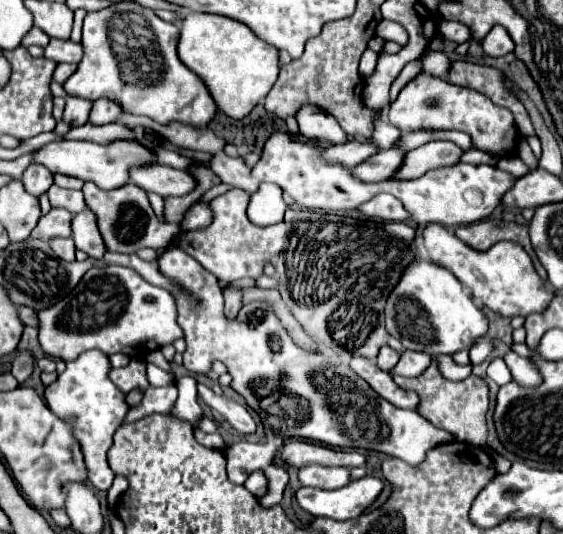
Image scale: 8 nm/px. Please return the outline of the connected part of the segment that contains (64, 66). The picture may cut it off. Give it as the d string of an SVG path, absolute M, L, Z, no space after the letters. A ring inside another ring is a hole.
M59 63L55 73L53 73L53 79L57 83L65 83L75 73L75 69L77 69L77 65L73 65L73 63Z

